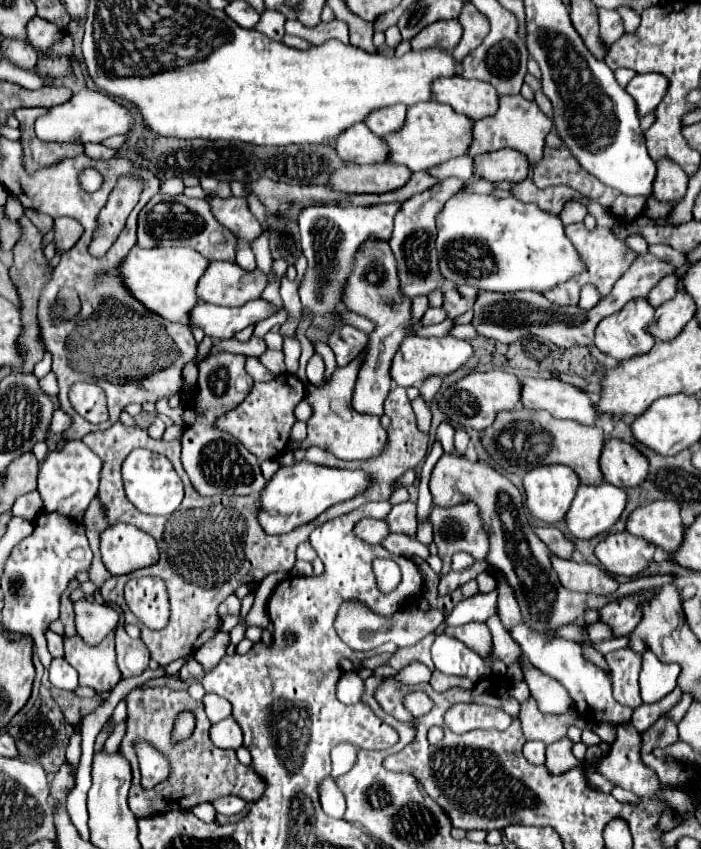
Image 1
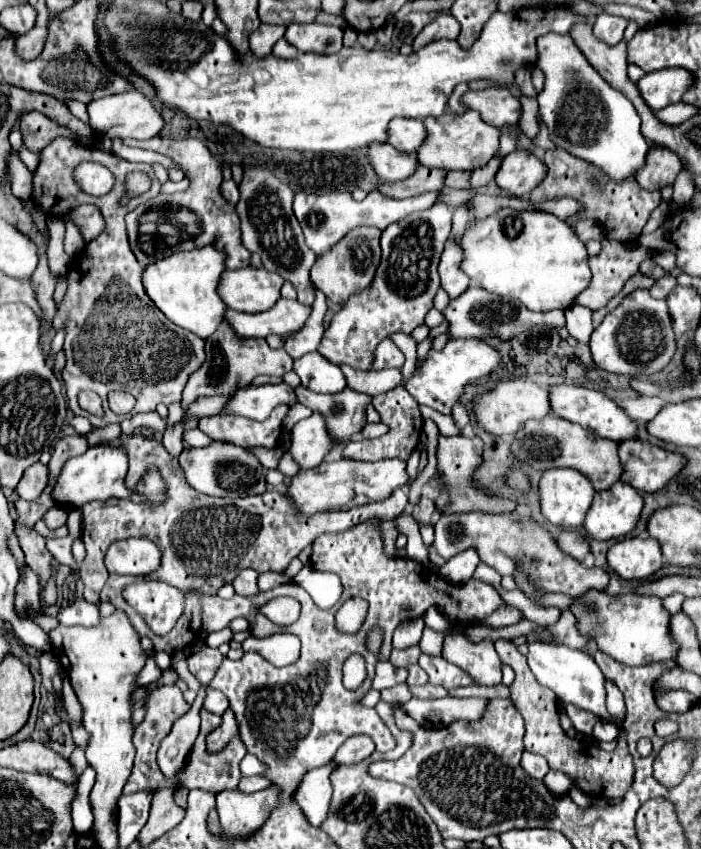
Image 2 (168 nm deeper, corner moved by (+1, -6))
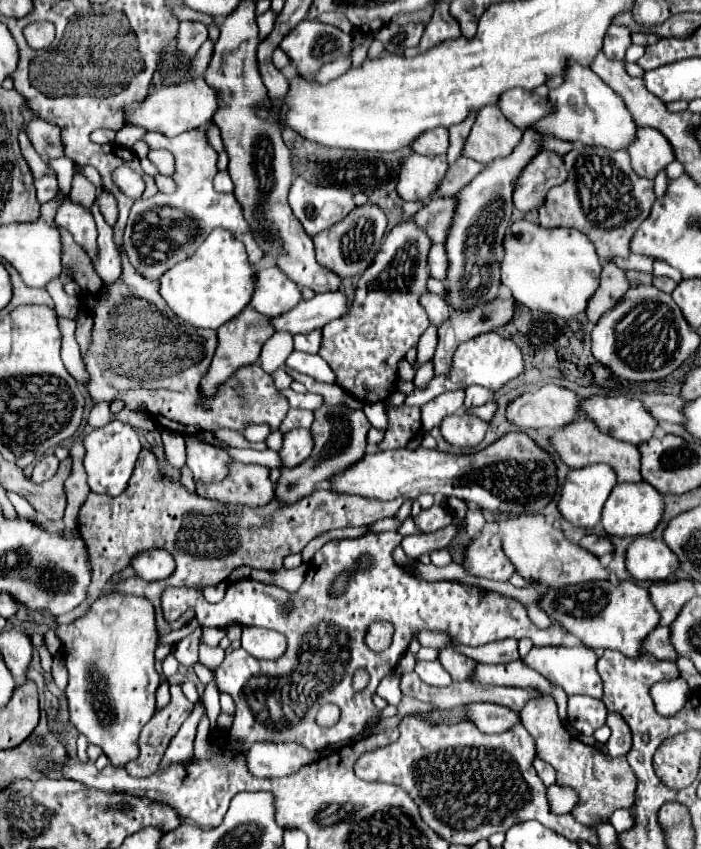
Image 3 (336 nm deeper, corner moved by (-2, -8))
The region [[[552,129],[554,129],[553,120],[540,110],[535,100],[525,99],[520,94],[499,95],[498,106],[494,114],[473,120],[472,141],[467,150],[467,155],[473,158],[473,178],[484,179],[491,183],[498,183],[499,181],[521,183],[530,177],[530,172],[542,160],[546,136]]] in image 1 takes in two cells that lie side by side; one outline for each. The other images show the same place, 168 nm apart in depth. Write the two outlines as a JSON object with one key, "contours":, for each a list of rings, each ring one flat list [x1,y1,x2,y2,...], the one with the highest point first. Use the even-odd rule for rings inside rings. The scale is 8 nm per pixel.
{"contours":[[[520,94,499,95,494,114,473,120,472,141,467,155,473,158,484,152,510,148,525,155,532,171,543,158,546,136,552,129,554,129,553,120,540,110,535,100,525,99]],[[506,148,484,152,473,157,473,178,491,183,511,181,521,183,530,177,527,158,520,151]]]}

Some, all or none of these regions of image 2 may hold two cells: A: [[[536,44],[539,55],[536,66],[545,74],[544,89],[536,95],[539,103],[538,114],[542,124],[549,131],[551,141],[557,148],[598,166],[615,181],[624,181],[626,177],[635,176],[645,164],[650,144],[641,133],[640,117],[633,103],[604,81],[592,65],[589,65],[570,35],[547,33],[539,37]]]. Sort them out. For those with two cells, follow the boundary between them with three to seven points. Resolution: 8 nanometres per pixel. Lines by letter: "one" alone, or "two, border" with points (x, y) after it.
A: one

